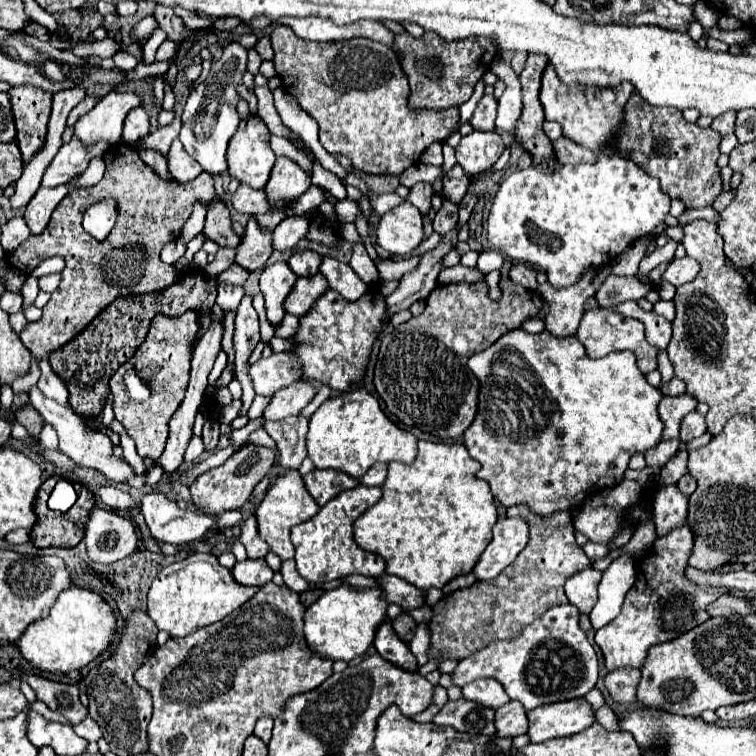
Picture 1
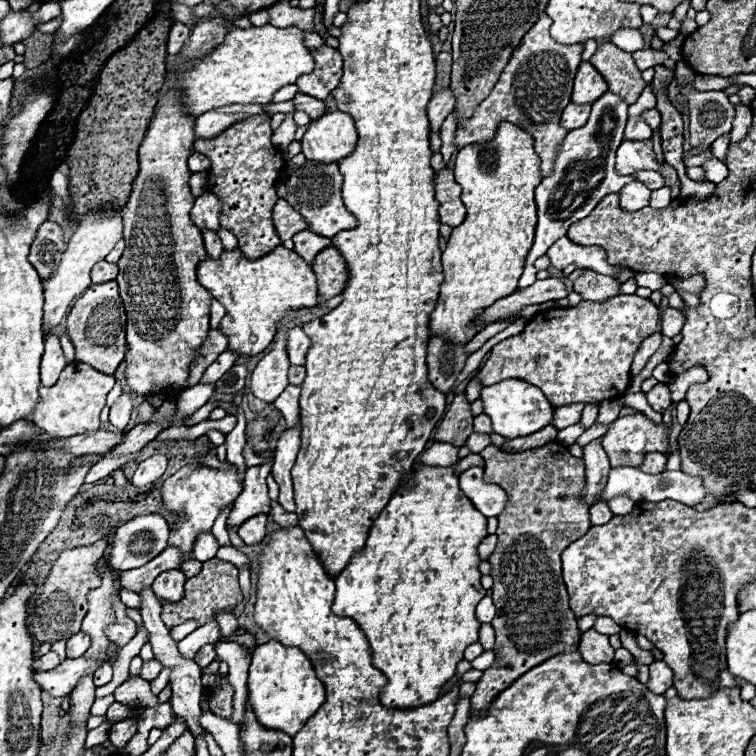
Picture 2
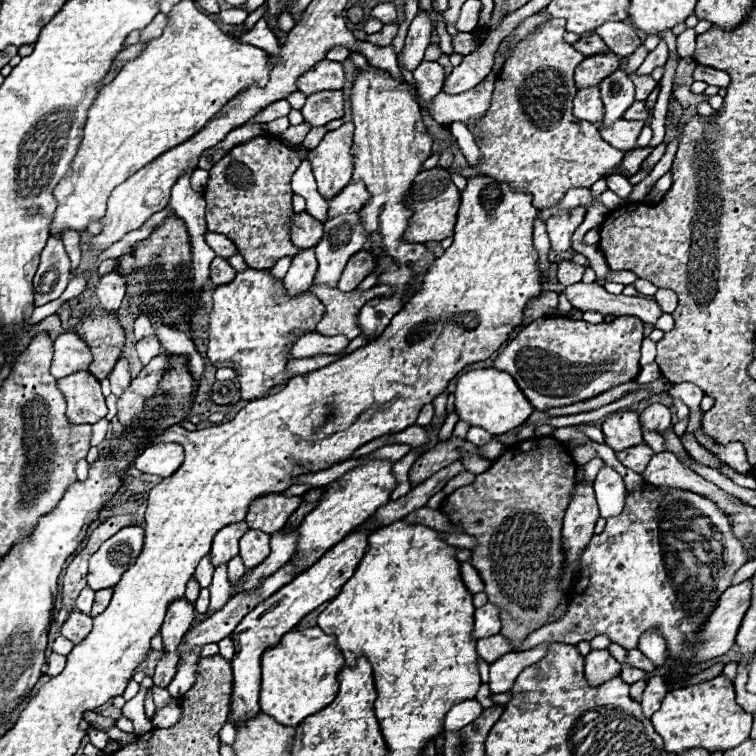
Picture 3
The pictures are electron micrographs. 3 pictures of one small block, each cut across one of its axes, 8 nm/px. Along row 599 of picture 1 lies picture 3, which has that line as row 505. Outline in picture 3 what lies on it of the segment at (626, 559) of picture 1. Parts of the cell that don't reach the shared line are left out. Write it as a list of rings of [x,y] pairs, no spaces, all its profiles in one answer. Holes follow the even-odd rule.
[[[606,464],[600,468],[594,480],[594,490],[596,490],[596,500],[602,518],[618,516],[622,512],[626,500],[626,488],[622,476],[614,468]]]

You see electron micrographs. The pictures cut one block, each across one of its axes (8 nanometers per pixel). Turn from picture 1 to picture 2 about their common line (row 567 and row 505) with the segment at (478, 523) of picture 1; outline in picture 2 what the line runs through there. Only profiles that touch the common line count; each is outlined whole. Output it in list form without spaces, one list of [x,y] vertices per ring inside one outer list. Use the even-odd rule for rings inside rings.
[[[416,464],[414,466],[414,476],[412,476],[414,486],[412,488],[404,486],[390,498],[386,508],[372,522],[372,528],[370,528],[364,550],[360,554],[356,554],[350,560],[350,564],[344,568],[344,572],[336,578],[336,600],[332,604],[332,610],[338,616],[350,616],[362,628],[362,632],[366,634],[368,648],[372,652],[372,664],[378,670],[382,670],[386,674],[386,678],[388,678],[388,684],[386,684],[386,688],[384,688],[384,692],[380,696],[380,700],[382,700],[382,704],[386,708],[418,708],[418,706],[424,706],[424,704],[430,704],[430,702],[438,700],[444,684],[456,674],[456,664],[464,658],[466,646],[478,642],[478,630],[480,630],[482,624],[476,618],[476,604],[486,596],[486,590],[480,584],[482,574],[480,574],[478,566],[480,566],[482,560],[480,560],[480,556],[476,556],[476,544],[480,544],[480,540],[484,540],[484,536],[488,536],[486,516],[480,510],[476,510],[474,504],[464,496],[464,492],[458,486],[458,474],[454,474],[454,470],[456,470],[456,464],[448,466],[448,468]]]

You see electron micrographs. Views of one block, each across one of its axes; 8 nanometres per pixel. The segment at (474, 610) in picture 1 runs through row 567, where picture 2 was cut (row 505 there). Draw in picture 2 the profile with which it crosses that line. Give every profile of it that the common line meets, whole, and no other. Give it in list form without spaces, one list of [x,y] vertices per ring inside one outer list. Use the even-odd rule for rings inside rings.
[[[550,442],[518,454],[504,452],[490,444],[480,454],[486,460],[484,480],[502,486],[510,500],[506,510],[498,516],[498,546],[488,560],[494,566],[492,600],[496,618],[492,626],[496,630],[496,642],[492,650],[496,660],[484,670],[470,698],[474,710],[488,708],[494,696],[528,672],[528,668],[556,654],[578,650],[580,630],[568,606],[560,554],[592,526],[588,504],[582,498],[586,488],[584,460],[574,458],[564,444]]]

